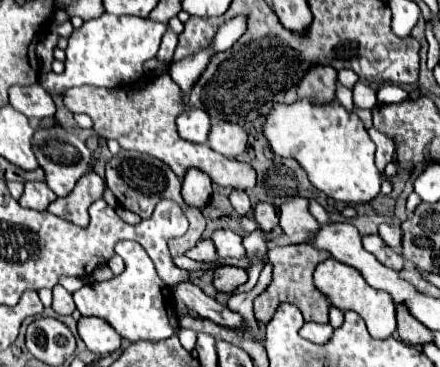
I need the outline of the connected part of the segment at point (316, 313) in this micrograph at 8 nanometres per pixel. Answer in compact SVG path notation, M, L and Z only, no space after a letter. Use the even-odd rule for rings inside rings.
M308 242L302 244L286 244L286 246L272 246L268 250L268 262L274 266L272 272L272 282L268 284L268 288L254 298L254 316L260 322L268 322L276 310L278 304L282 302L290 302L294 306L300 308L300 312L304 314L304 320L312 320L312 322L328 322L328 308L330 302L328 298L324 298L324 294L320 294L320 290L316 290L312 274L314 268L328 260L330 254L326 250L316 250L314 246L310 246Z

